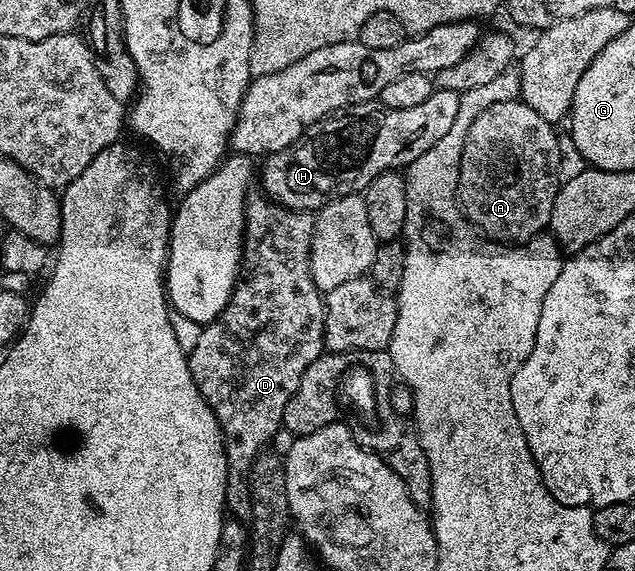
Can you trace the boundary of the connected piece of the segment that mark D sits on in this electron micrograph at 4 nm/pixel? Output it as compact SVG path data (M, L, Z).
M250 192L245 199L245 236L241 246L241 272L237 278L237 286L233 289L227 307L223 307L223 311L217 318L202 328L199 343L195 343L195 347L187 354L191 375L195 379L195 387L199 387L203 399L211 407L211 411L221 428L221 438L225 441L227 475L229 476L229 485L225 488L225 508L237 519L248 519L253 515L251 511L251 487L249 486L249 473L253 469L253 461L268 446L265 444L277 432L279 434L282 432L281 420L283 419L283 411L287 411L287 399L291 399L291 395L295 395L295 391L299 387L299 379L303 379L303 371L307 371L307 367L311 367L311 363L315 363L315 359L321 356L325 349L325 298L321 290L317 288L309 266L313 223L314 218L308 212L278 205L277 202L265 196L264 192Z

